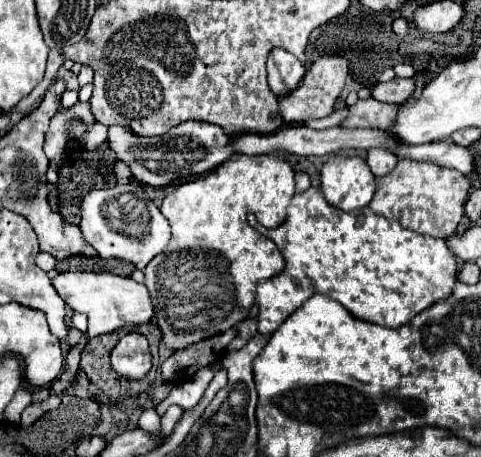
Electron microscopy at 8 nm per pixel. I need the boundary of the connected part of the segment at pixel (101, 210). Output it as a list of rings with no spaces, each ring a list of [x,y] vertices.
[[[140,183],[92,189],[80,203],[80,229],[84,239],[104,259],[118,257],[144,269],[170,241],[170,225]]]

